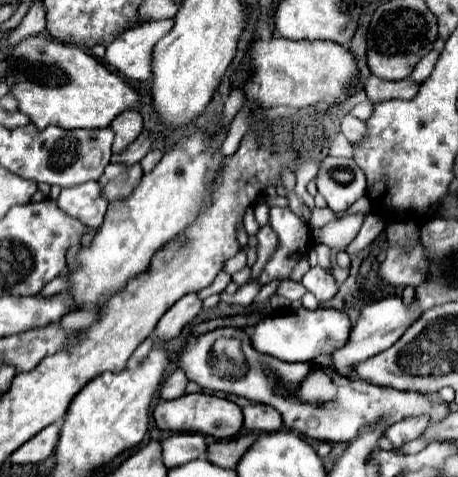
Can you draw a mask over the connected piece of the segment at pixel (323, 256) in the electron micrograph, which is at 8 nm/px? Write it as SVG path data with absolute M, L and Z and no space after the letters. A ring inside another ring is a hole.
M319 244L316 248L318 265L325 270L329 270L332 267L331 263L331 251L328 246L324 244Z

